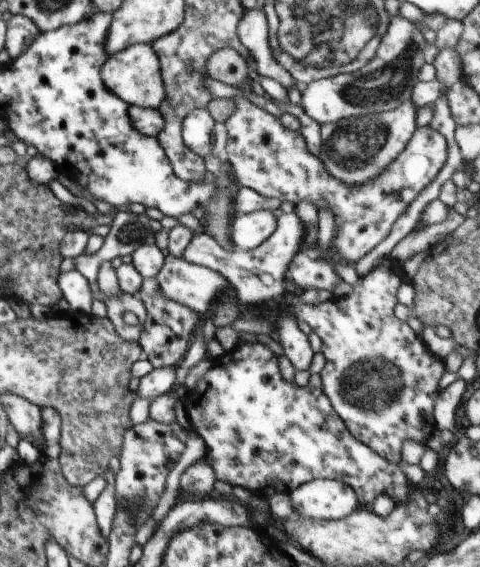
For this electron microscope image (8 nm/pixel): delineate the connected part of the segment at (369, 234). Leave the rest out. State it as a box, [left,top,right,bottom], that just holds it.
[224,96,448,264]

